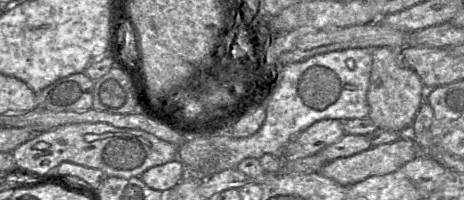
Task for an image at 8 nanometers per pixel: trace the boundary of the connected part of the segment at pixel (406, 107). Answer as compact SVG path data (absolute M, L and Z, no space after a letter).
M377 47L372 49L372 70L367 92L369 118L378 128L408 132L425 100L427 89L417 73L399 61L397 49Z

